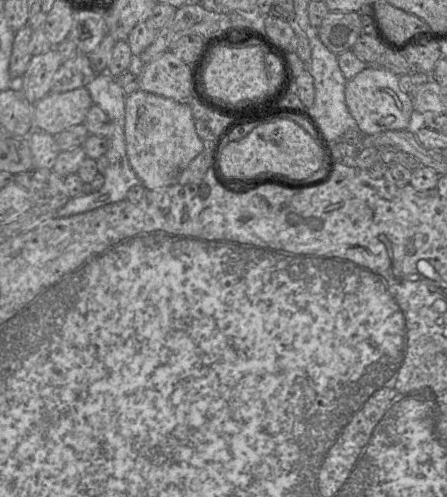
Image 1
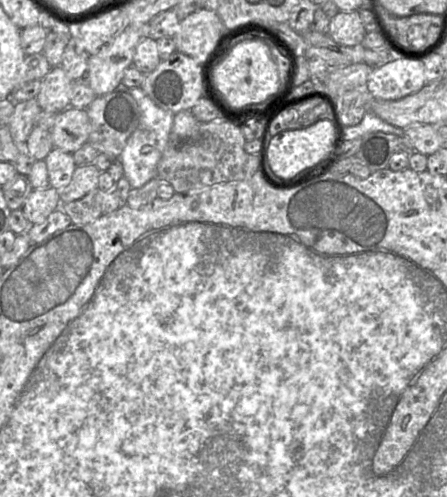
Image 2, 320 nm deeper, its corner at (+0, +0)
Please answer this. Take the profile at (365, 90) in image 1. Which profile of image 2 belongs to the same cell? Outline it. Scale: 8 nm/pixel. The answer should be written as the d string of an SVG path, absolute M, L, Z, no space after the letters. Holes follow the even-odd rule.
M392 57L373 67L366 89L374 98L398 100L418 92L426 84L424 61Z

